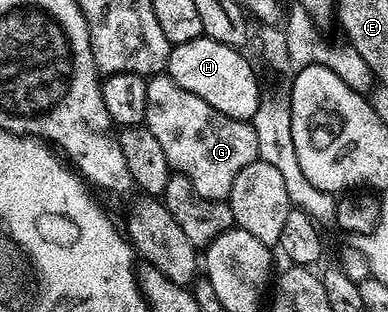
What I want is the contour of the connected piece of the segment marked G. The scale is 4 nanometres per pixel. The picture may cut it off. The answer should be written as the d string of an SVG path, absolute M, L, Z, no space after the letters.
M156 75L147 78L147 90L145 91L145 119L143 124L153 135L157 135L157 143L165 150L165 159L169 159L172 170L176 173L184 173L193 183L197 195L205 195L205 199L217 199L227 201L231 195L233 179L249 163L259 160L257 151L257 135L250 121L238 121L229 115L221 115L205 99L197 99L193 91L185 91L185 87L177 87L173 78L166 75Z

